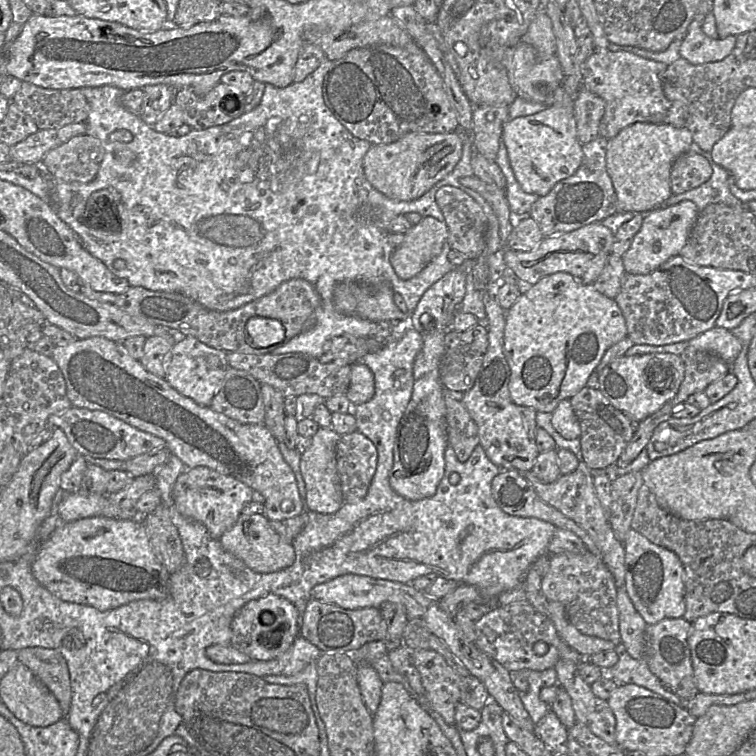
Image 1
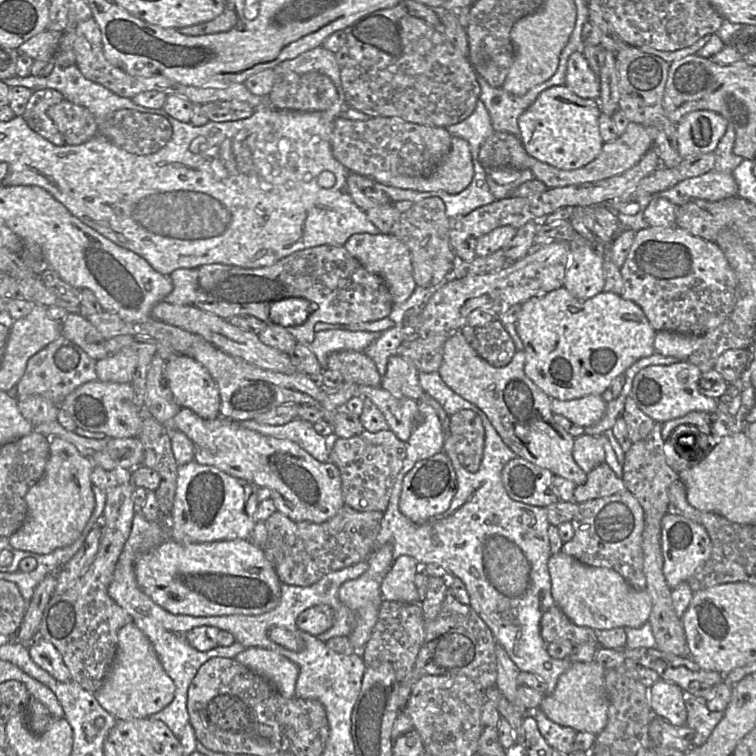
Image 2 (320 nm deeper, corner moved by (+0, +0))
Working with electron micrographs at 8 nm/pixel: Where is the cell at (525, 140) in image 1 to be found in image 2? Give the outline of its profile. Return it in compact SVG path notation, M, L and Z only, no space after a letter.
M566 84L553 86L540 93L518 118L520 139L532 157L559 169L577 169L601 152L604 141L599 131L600 114L599 98L581 98Z

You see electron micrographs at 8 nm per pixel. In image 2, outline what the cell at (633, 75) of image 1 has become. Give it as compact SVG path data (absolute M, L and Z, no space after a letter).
M582 51L570 55L567 62L565 84L581 98L598 100L600 82Z

